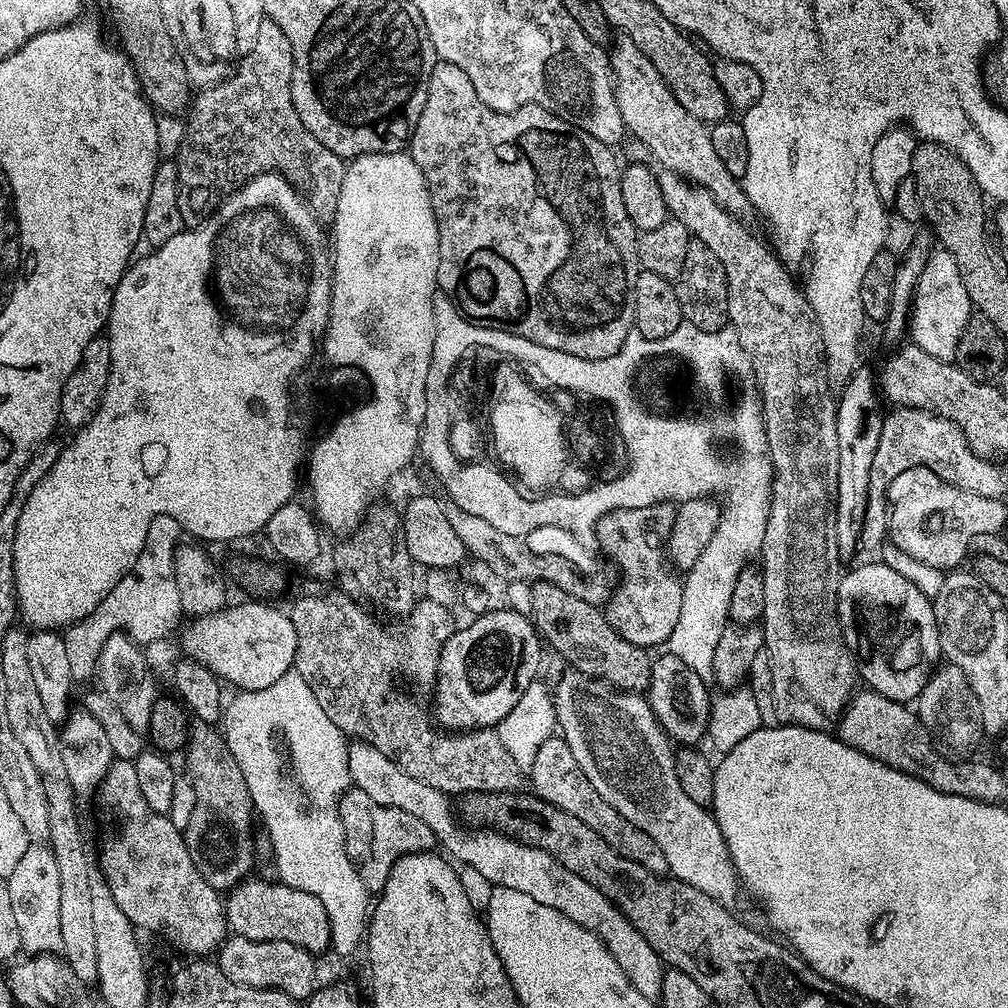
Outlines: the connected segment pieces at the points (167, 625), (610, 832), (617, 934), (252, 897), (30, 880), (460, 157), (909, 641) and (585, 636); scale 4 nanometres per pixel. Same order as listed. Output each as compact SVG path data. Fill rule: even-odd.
M156 515L147 528L146 542L142 553L135 560L134 566L106 594L102 602L94 608L93 613L69 627L63 635L67 643L67 654L70 659L73 681L80 682L90 676L93 657L88 656L84 644L93 644L100 649L106 638L115 632L124 631L137 644L149 646L166 637L177 624L182 609L180 595L177 590L176 575L173 572L173 558L182 538L182 529L176 519L169 515ZM181 536L181 537L180 537Z
M553 734L542 743L542 746L539 746L530 777L532 777L533 786L531 785L531 787L534 789L535 795L566 810L566 814L574 814L578 818L582 818L582 822L586 822L586 826L590 826L590 830L594 830L598 834L602 834L602 838L606 838L606 842L611 848L619 848L626 858L646 866L646 870L650 870L656 876L664 876L668 872L666 854L662 854L658 842L654 842L654 838L650 838L650 834L638 830L638 826L626 822L626 818L622 818L622 814L618 814L618 810L614 810L614 806L610 806L610 802L606 802L602 798L602 794L598 794L598 790L594 790L594 786L590 786L590 778L586 778L586 774L582 774L582 766L578 766L574 754L570 754L570 746L559 735Z
M363 742L349 743L348 750L350 778L355 788L370 794L370 798L374 798L374 802L382 806L406 810L408 814L414 814L414 818L426 822L426 826L430 826L430 830L436 835L437 845L441 849L444 847L443 851L457 865L469 864L482 879L489 880L492 886L513 888L522 894L530 894L534 902L550 906L595 932L614 954L614 960L618 962L618 966L622 966L634 990L638 990L638 994L642 994L647 1000L659 1001L666 965L654 946L650 946L650 942L642 938L640 931L627 920L610 898L606 898L606 894L590 886L586 878L578 878L574 870L566 870L566 866L562 866L558 858L546 854L546 850L524 844L505 832L497 832L495 828L480 826L473 830L463 823L455 824L452 821L454 806L448 802L449 797L426 782L418 782L418 778L410 778L410 774L406 774L394 761L386 758L382 750Z
M245 878L227 893L224 917L235 935L251 940L281 940L294 942L307 952L321 954L330 948L330 918L326 906L314 894L291 888L288 884L272 880Z
M44 842L29 843L26 854L14 866L14 874L7 876L10 907L18 924L21 949L25 953L42 956L62 953L62 929L59 905L58 862L52 849Z
M438 62L430 74L426 90L426 106L422 106L422 118L414 126L410 154L422 170L428 183L428 193L434 206L434 218L438 222L438 278L439 291L449 298L454 297L461 313L474 324L483 328L497 328L515 336L538 342L538 346L550 346L550 350L577 352L580 356L608 356L616 349L622 350L624 340L634 328L634 290L632 281L638 271L636 263L637 231L626 214L626 205L622 203L621 165L616 165L616 156L609 145L590 138L570 122L558 118L550 110L537 104L527 104L513 112L495 112L474 90L474 82L466 78L458 66Z
M877 562L860 564L841 575L834 607L844 645L856 657L859 679L891 700L915 701L942 656L930 597L889 564Z
M537 580L529 588L532 588L528 592L532 623L547 647L549 644L562 659L569 660L575 671L595 676L619 692L640 694L647 689L653 657L645 649L626 642L626 638L608 624L607 615L597 605L582 602L582 598L574 598L574 594L566 594L566 590L550 582Z

